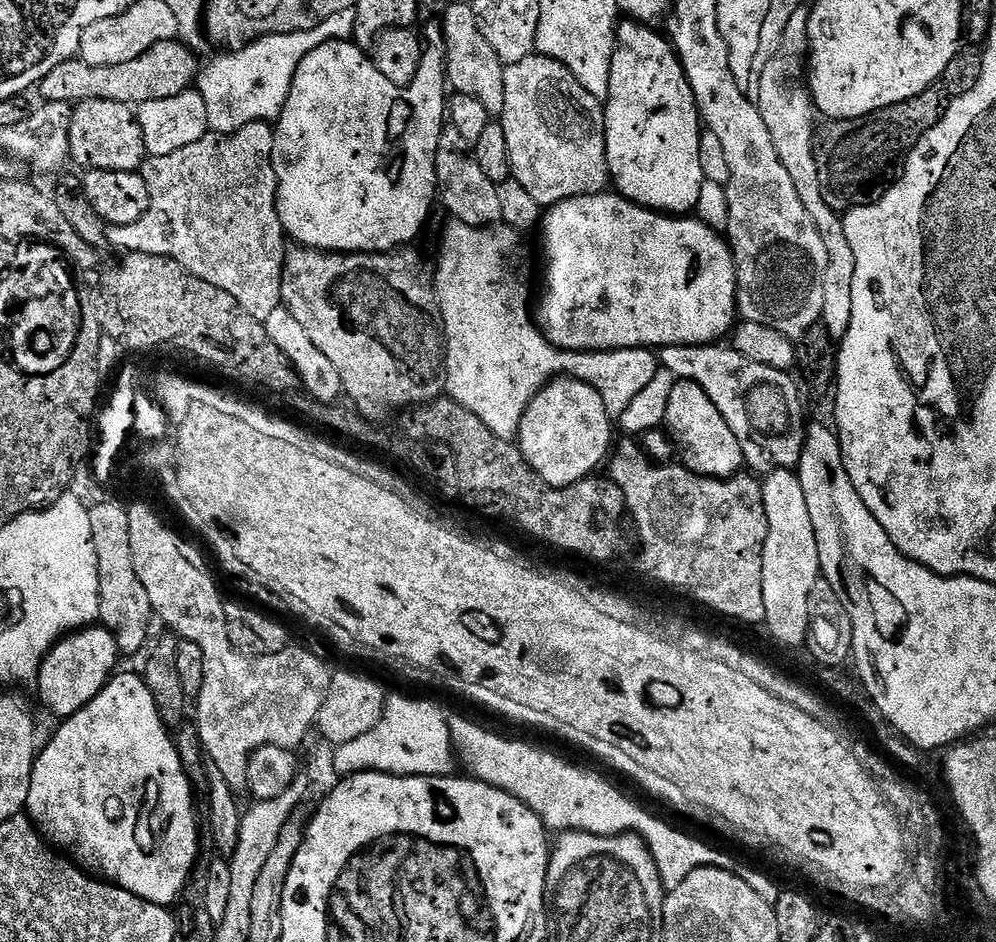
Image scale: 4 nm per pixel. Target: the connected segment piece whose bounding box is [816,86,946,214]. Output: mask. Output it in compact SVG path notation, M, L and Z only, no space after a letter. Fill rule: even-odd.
M933 86L922 94L894 106L886 106L874 114L866 114L853 120L828 120L819 125L816 134L816 161L818 182L822 186L822 198L837 214L849 212L852 208L876 204L891 190L904 171L904 162L914 146L935 124L944 117L946 93L943 87Z

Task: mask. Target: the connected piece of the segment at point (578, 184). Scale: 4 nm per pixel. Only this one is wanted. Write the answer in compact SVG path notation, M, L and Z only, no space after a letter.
M539 54L522 58L522 62L514 62L505 67L504 93L506 94L506 102L504 103L502 123L506 134L510 166L512 167L511 179L522 182L524 189L534 197L534 202L538 202L541 206L551 206L579 196L597 196L598 193L609 187L610 177L608 175L608 159L606 158L606 134L604 133L604 104L598 98L594 98L594 94L590 94L590 90L586 90L586 86L582 86L582 82L578 82L578 78L574 78L574 74L566 65L554 58Z

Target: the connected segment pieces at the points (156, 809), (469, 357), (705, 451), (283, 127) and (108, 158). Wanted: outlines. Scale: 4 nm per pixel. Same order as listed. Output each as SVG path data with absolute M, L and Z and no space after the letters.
M117 671L92 701L61 723L60 728L47 744L39 749L36 761L30 774L30 794L26 805L26 815L36 826L36 831L45 841L59 846L79 867L92 870L100 868L99 875L109 884L117 884L130 894L142 898L146 902L172 906L181 899L184 885L193 875L192 867L196 864L196 855L200 852L200 836L196 833L196 816L192 813L192 783L182 770L180 752L176 748L173 733L162 722L158 714L158 706L154 706L154 694L146 686L143 675L132 672Z
M452 220L444 228L444 237L440 240L440 261L437 262L436 268L434 264L434 283L436 301L440 303L440 322L444 326L444 374L447 395L466 410L478 414L478 418L482 418L482 422L486 422L486 426L490 426L490 430L494 430L494 434L498 434L498 438L503 440L515 441L519 437L520 423L530 406L530 402L547 384L561 376L570 376L574 380L581 380L594 386L594 390L598 390L598 394L602 394L609 416L619 418L630 406L630 402L633 402L634 398L637 398L638 394L653 381L658 369L657 353L650 348L619 348L613 352L571 352L554 347L538 327L537 321L534 319L533 309L532 312L528 309L528 303L532 300L532 292L528 289L528 276L524 273L524 244L520 240L523 240L521 233L507 226L479 228L478 226L470 226L461 220Z
M677 380L670 393L666 428L675 447L684 451L683 463L700 476L727 478L745 467L742 446L738 446L738 438L734 438L734 430L730 430L726 418L722 418L706 390L692 380Z
M329 38L322 46L310 50L306 58L298 66L294 74L294 82L290 86L290 94L286 98L286 106L280 119L275 121L274 150L272 165L276 175L276 209L285 233L296 239L297 245L316 248L319 252L395 252L413 243L412 239L424 228L428 215L432 212L432 200L437 199L436 187L436 151L438 138L446 126L446 80L443 75L432 77L421 74L406 88L399 88L372 61L371 55L359 44L348 40Z
M82 100L72 108L72 121L68 135L68 154L71 163L81 164L81 169L137 171L146 159L142 126L139 115L129 105L109 100Z

